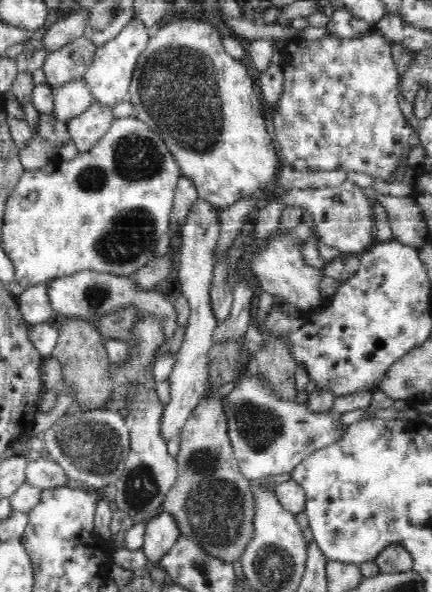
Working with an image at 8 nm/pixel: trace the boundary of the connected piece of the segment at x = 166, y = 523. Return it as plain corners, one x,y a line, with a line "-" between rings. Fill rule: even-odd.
161,512
144,524
144,543
140,548
145,553
148,564
157,564
163,554
173,548
180,537
180,527
168,512

